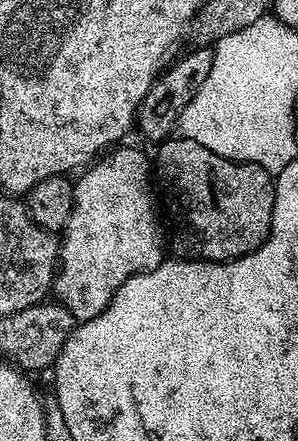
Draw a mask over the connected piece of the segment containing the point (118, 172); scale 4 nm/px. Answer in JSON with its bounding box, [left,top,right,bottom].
[53,145,165,321]

